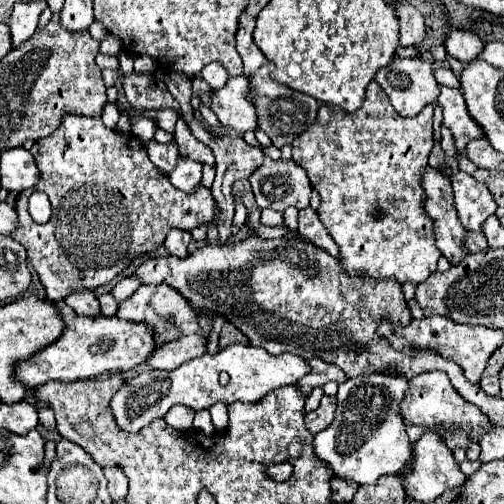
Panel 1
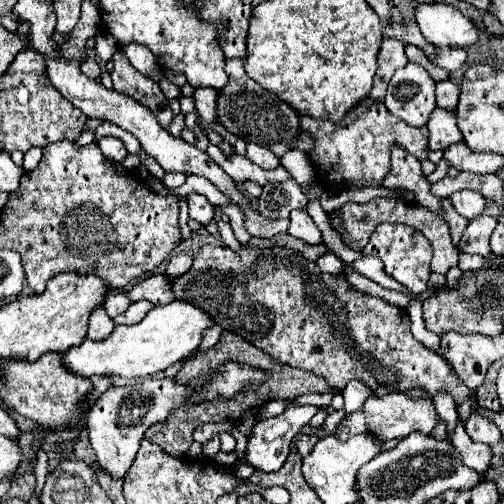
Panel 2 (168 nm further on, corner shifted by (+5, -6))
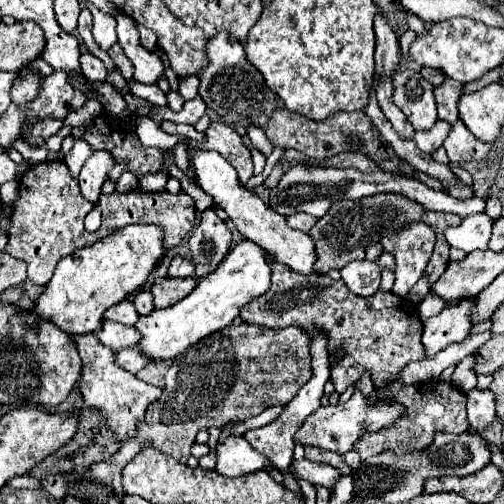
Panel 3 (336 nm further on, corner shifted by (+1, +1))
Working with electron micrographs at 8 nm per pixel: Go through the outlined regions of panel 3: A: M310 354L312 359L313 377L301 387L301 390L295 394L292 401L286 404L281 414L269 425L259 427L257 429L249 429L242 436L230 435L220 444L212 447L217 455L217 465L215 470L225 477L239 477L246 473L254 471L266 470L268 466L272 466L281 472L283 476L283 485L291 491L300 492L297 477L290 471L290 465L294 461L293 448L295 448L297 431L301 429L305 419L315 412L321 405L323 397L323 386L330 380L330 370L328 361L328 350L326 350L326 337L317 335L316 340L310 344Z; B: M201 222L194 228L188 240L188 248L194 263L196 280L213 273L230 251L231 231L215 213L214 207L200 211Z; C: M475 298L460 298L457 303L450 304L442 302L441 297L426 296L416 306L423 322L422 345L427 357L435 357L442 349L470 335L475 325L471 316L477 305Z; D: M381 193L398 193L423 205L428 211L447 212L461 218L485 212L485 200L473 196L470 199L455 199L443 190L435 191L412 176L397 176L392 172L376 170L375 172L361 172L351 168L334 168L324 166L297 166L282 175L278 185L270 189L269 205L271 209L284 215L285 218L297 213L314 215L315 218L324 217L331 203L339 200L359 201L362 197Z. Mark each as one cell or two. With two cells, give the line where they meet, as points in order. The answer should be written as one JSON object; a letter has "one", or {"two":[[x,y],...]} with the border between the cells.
{"A":{"two":[[241,436],[256,452],[263,455],[270,465]]},"B":"one","C":{"two":[[446,303],[437,314],[422,321]]},"D":"one"}

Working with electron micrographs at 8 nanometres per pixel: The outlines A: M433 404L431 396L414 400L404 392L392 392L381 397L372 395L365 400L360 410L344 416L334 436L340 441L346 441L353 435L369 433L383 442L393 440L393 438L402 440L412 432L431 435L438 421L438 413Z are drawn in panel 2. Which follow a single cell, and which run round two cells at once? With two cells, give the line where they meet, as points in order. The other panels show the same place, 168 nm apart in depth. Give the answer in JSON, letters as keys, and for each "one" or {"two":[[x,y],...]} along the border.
{"A":"one"}

